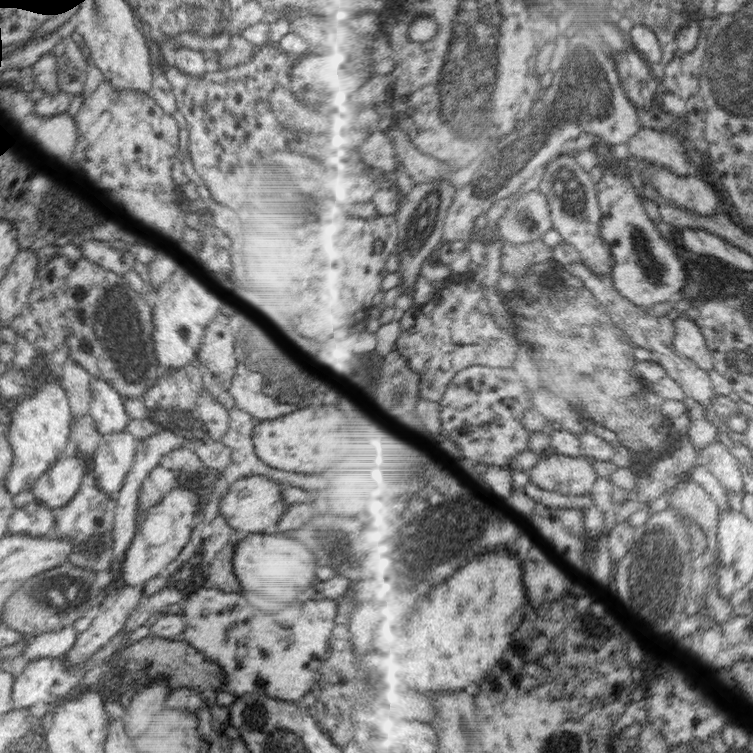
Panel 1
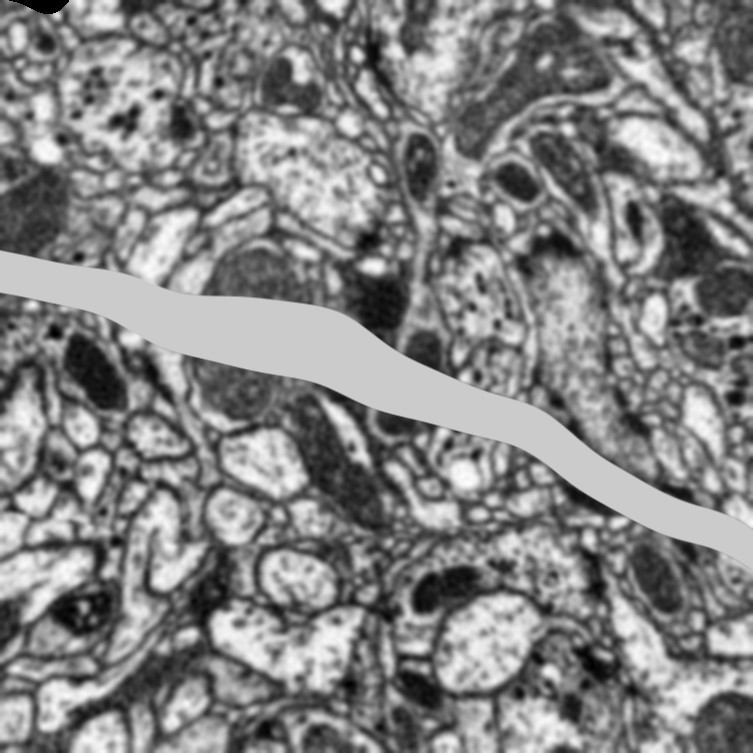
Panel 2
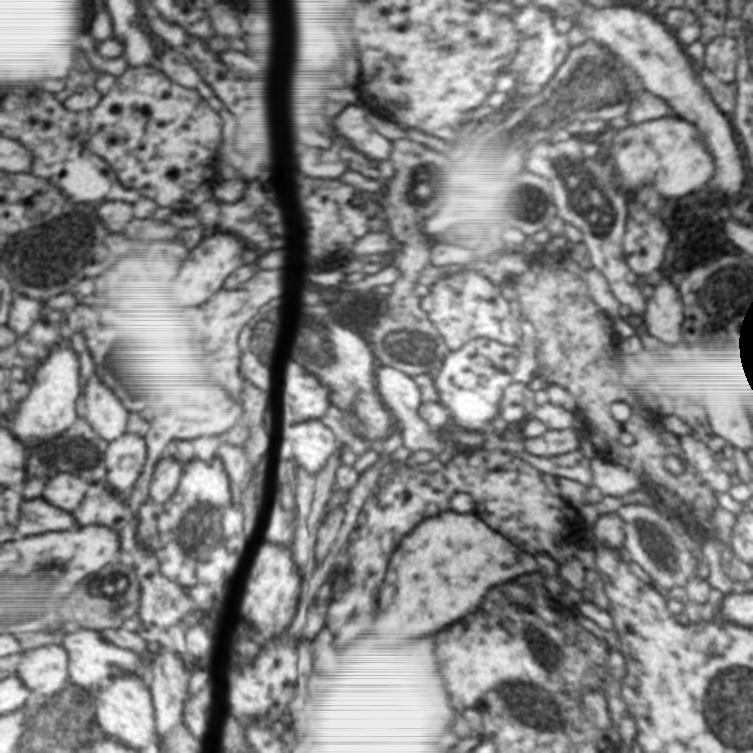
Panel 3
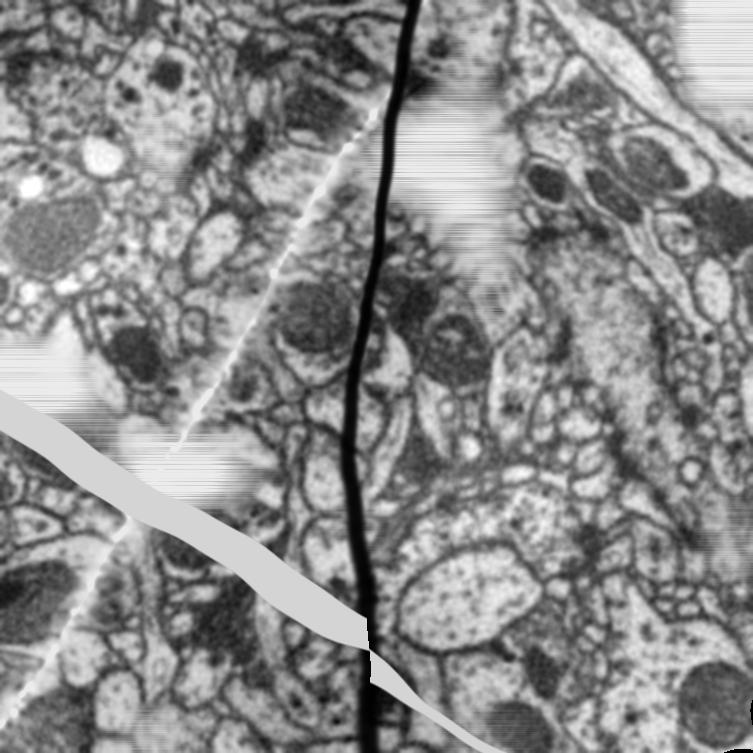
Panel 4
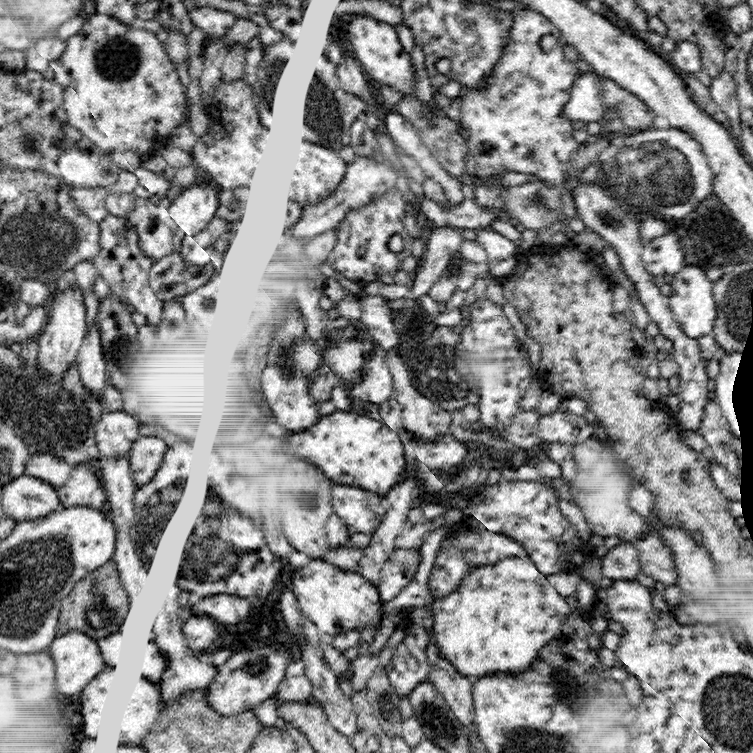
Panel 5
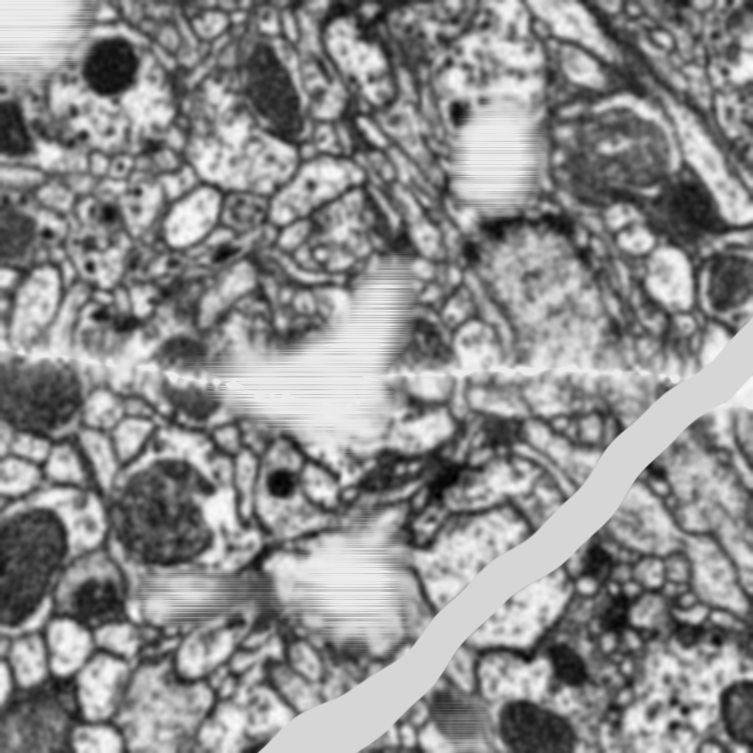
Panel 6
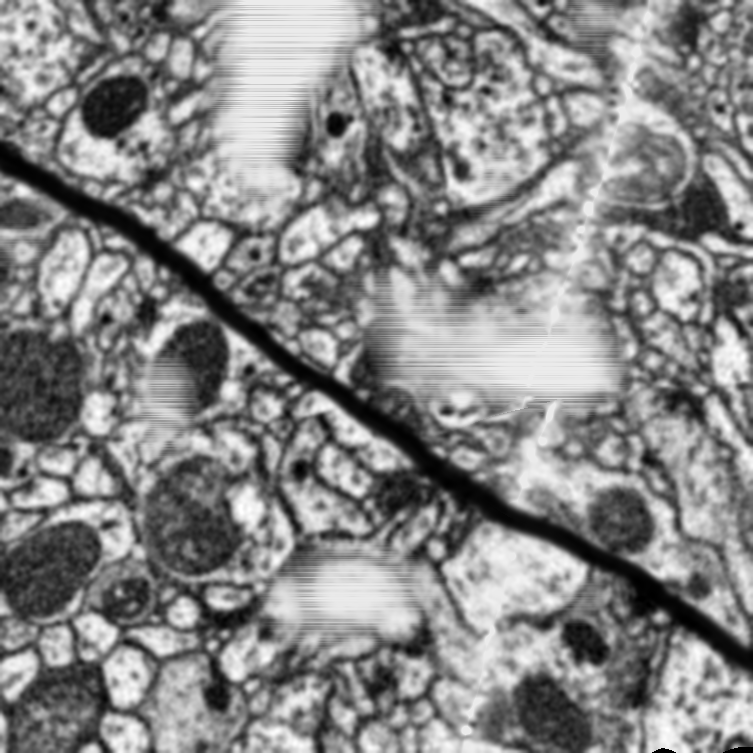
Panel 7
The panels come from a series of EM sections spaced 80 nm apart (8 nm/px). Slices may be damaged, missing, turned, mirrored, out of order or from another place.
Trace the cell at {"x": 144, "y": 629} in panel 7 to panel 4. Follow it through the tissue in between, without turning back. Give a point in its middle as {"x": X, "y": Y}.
{"x": 130, "y": 645}

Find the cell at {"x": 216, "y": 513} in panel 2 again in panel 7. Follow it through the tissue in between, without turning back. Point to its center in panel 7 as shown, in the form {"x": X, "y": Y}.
{"x": 315, "y": 510}

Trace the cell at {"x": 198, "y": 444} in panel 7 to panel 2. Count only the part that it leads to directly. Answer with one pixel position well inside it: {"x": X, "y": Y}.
{"x": 179, "y": 549}

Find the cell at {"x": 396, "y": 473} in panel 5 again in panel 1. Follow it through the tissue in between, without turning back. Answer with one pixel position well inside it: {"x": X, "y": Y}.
{"x": 310, "y": 439}

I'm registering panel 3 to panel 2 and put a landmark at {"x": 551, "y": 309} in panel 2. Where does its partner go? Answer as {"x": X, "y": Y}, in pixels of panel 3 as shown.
{"x": 550, "y": 316}

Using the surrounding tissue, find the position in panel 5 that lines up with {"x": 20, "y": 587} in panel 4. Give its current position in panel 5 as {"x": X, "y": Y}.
{"x": 13, "y": 574}

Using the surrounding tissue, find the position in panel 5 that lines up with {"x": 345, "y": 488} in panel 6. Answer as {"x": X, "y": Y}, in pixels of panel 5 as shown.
{"x": 367, "y": 530}

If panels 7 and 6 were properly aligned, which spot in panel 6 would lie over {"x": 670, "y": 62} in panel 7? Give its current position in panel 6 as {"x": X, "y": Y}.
{"x": 652, "y": 39}

